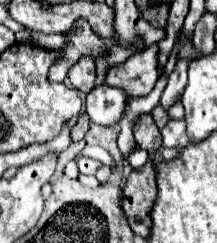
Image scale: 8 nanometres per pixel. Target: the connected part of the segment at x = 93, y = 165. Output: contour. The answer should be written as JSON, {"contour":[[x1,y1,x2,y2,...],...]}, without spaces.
{"contour":[[78,158,78,168,80,168,82,174,94,176,100,166,102,166,102,164,100,164,98,160,94,160,94,158]]}

